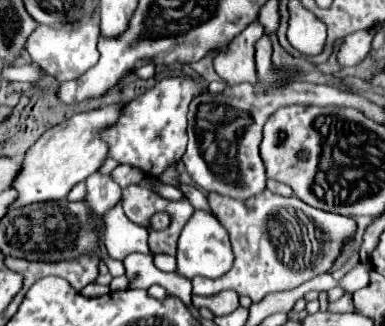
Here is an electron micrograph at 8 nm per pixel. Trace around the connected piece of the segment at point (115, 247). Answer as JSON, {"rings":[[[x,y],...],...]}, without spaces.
{"rings":[[[120,204],[106,212],[104,220],[104,244],[110,258],[126,258],[132,252],[152,254],[148,248],[148,232],[142,226],[126,220]]]}

